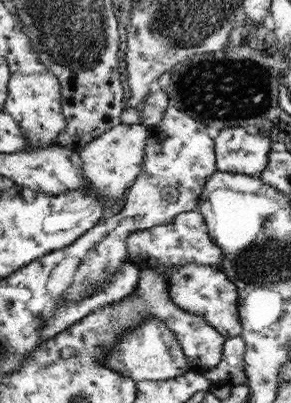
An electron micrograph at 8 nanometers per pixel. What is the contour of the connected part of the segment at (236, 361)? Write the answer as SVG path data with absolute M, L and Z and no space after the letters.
M240 336L228 338L226 354L222 361L203 375L206 378L210 378L214 386L223 383L239 386L247 383L248 378L245 374L244 360L245 351L246 346Z

